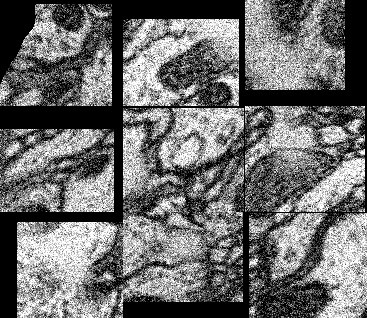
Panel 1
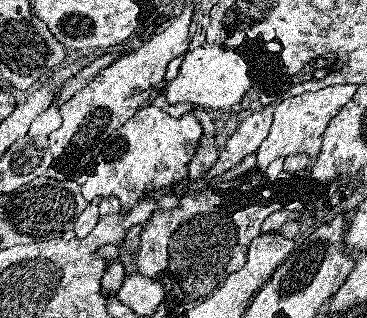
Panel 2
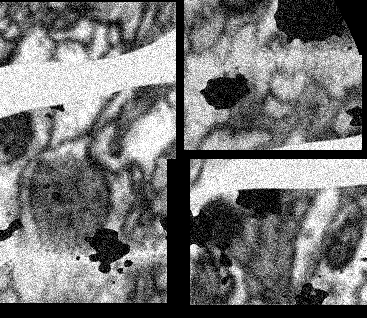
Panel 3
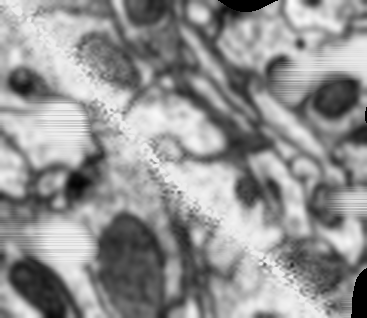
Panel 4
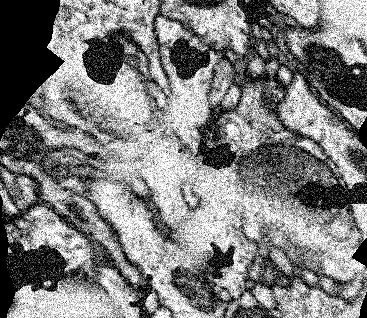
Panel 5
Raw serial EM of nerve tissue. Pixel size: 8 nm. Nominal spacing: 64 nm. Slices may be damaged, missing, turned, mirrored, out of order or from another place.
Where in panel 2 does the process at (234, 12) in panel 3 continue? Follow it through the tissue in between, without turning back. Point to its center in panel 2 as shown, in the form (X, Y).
(41, 212)

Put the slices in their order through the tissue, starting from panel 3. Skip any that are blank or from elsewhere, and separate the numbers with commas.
3, 4, 5, 2, 1

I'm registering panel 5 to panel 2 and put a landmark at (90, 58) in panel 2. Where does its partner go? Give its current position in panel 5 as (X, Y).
(105, 273)

